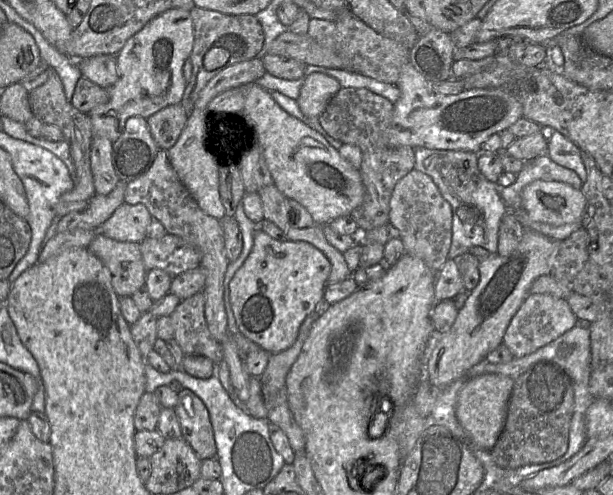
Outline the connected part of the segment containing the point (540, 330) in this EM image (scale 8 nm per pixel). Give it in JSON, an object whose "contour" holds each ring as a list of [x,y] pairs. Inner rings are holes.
{"contour":[[[530,294],[509,323],[502,344],[510,350],[514,358],[520,358],[554,342],[579,324],[567,299],[548,294]]]}

